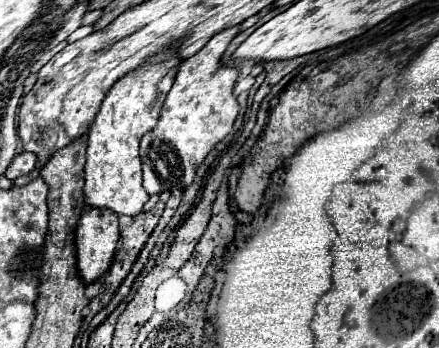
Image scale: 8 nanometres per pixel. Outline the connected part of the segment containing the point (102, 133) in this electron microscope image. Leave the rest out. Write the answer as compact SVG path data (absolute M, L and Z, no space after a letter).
M162 51L148 59L142 67L122 77L102 101L102 107L92 123L88 133L88 149L86 149L86 185L84 197L88 207L110 209L116 215L136 217L142 213L144 203L148 201L148 193L142 187L142 161L138 155L140 137L156 127L158 113L168 95L174 73L178 71L178 59L174 53Z

